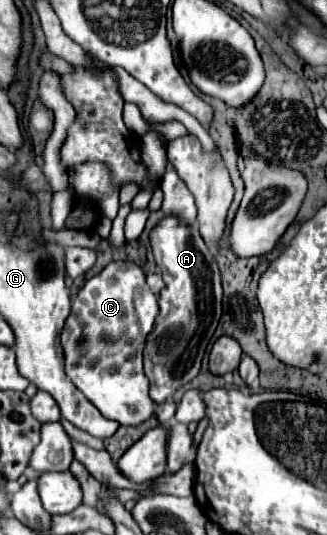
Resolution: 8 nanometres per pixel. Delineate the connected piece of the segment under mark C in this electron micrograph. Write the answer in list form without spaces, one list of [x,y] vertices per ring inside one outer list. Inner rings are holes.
[[[112,262],[98,276],[90,278],[78,292],[72,312],[66,318],[62,330],[62,348],[66,356],[66,376],[74,382],[74,386],[100,410],[100,414],[108,420],[116,420],[124,426],[136,426],[148,420],[154,414],[154,402],[148,396],[148,378],[142,370],[142,350],[146,336],[154,326],[154,318],[158,316],[158,297],[152,294],[146,284],[146,276],[140,266],[134,262]]]

